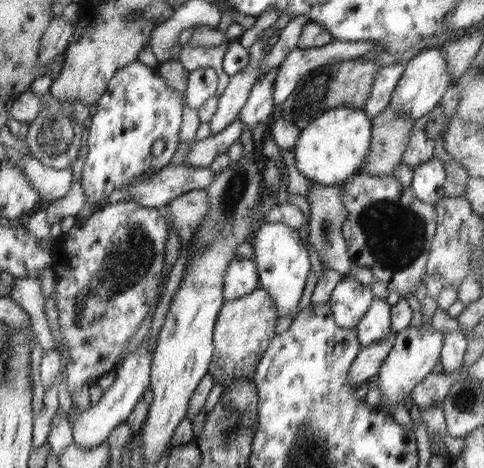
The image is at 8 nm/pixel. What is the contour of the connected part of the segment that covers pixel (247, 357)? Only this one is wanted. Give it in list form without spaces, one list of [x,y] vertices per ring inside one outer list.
[[[259,287],[243,297],[224,301],[214,325],[214,352],[208,367],[208,373],[213,376],[213,379],[216,382],[222,383],[224,388],[239,376],[244,377],[244,379],[247,380],[252,380],[254,378],[253,374],[256,370],[256,365],[263,357],[269,342],[276,336],[275,325],[277,325],[277,320],[279,318],[273,298],[267,293],[267,290]]]

